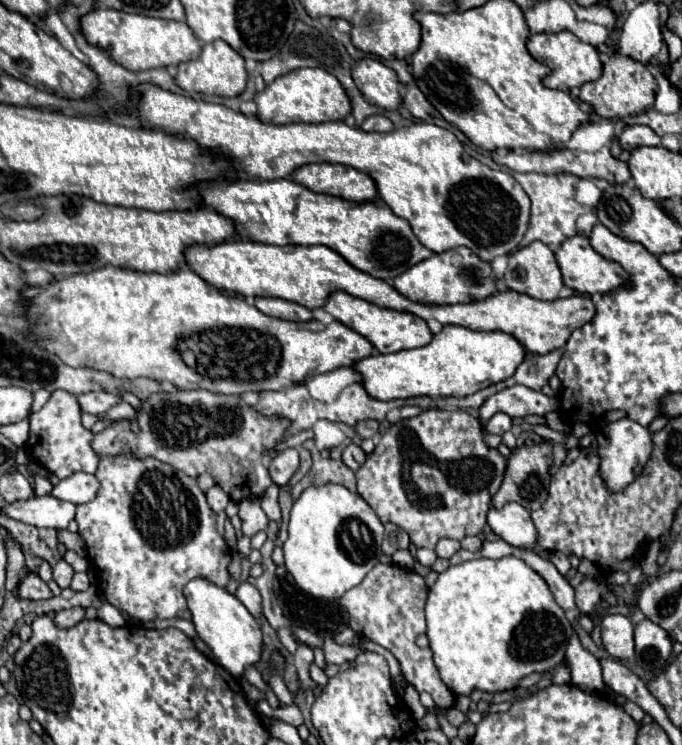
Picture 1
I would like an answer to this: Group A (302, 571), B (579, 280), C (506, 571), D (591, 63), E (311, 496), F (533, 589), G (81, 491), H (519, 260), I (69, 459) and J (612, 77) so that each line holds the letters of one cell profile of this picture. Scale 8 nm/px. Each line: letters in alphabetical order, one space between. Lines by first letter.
A E
B
C F
D
G
H
I
J

